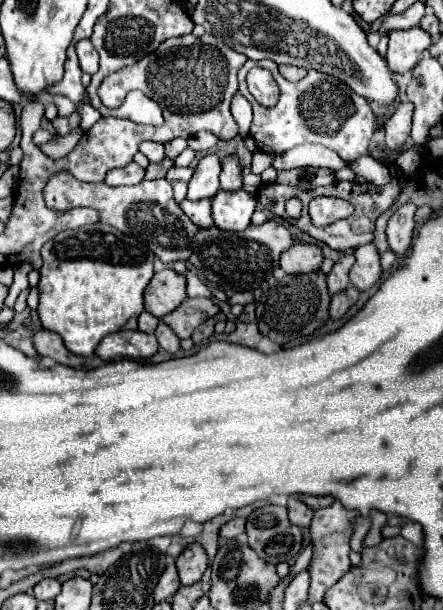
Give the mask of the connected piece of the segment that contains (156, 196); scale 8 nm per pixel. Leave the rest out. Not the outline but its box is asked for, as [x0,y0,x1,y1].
[44,172,292,290]

